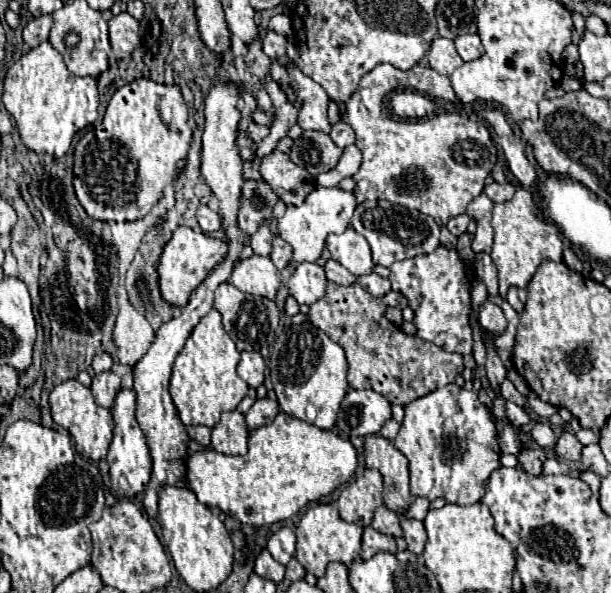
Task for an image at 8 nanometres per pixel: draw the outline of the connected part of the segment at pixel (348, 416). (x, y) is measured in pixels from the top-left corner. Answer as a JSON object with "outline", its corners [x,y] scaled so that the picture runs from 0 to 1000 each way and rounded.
{"outline":[[[570,658],[556,681],[550,728],[570,742],[615,732],[638,702],[638,681],[619,661]]]}

